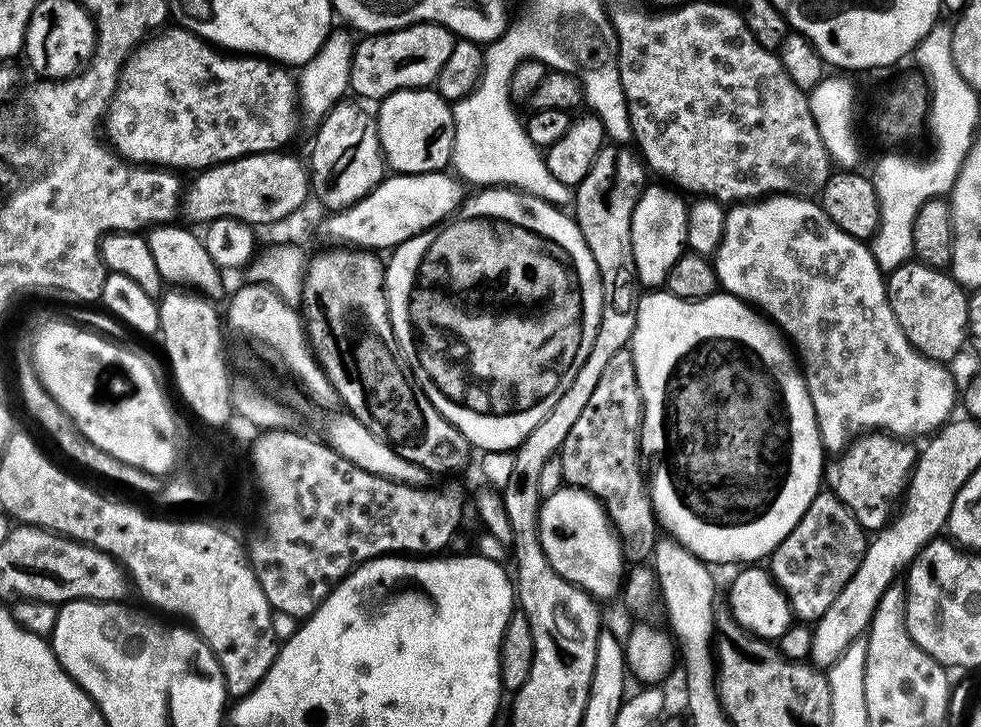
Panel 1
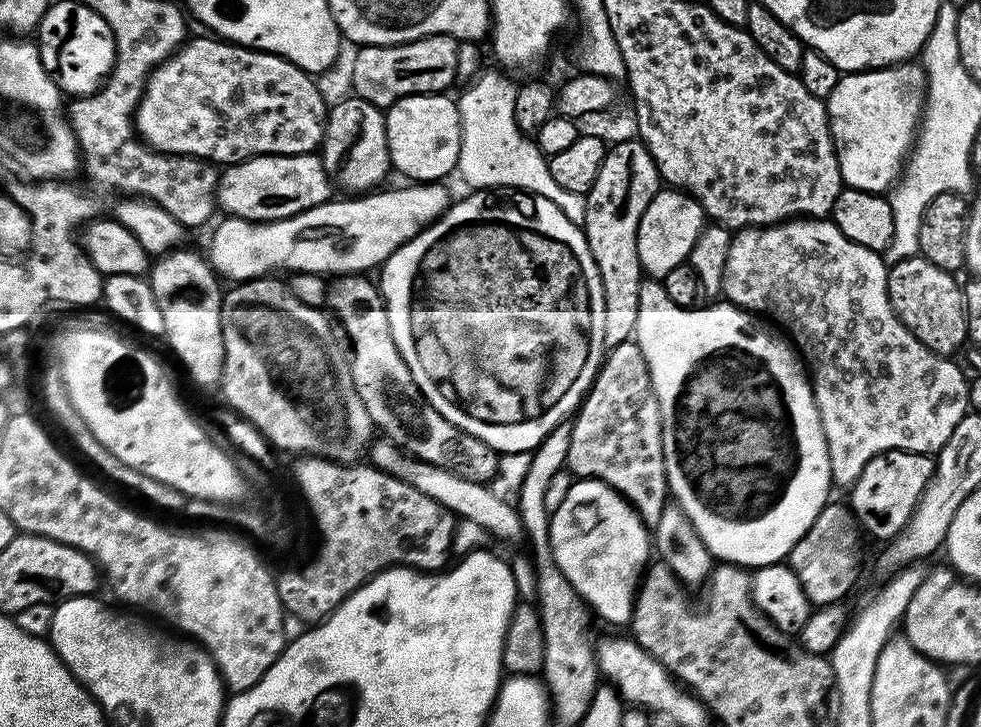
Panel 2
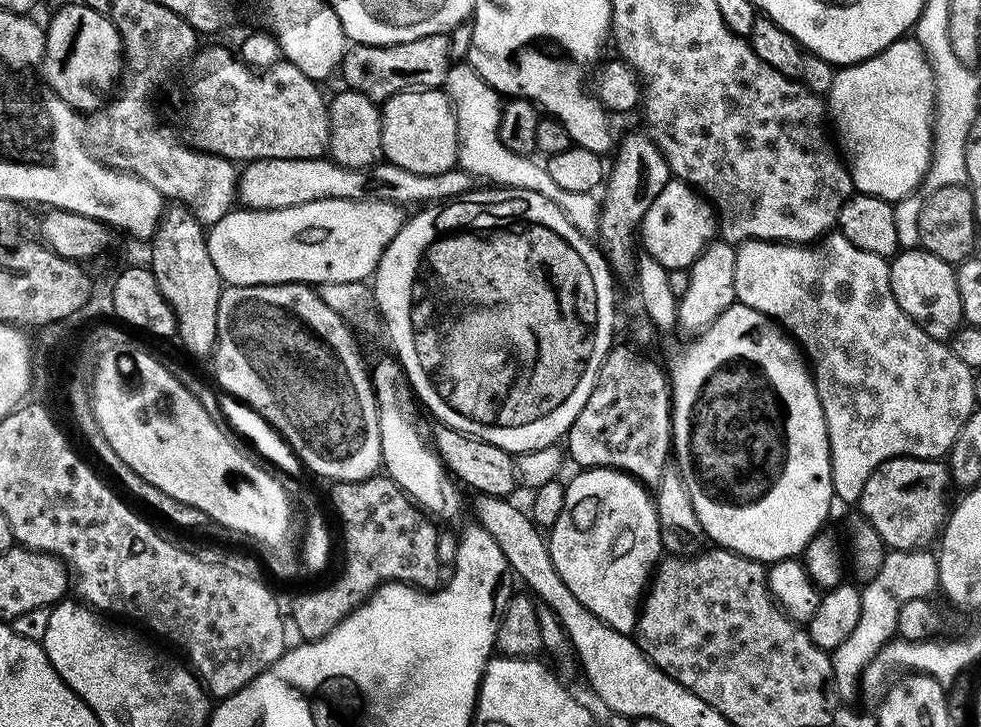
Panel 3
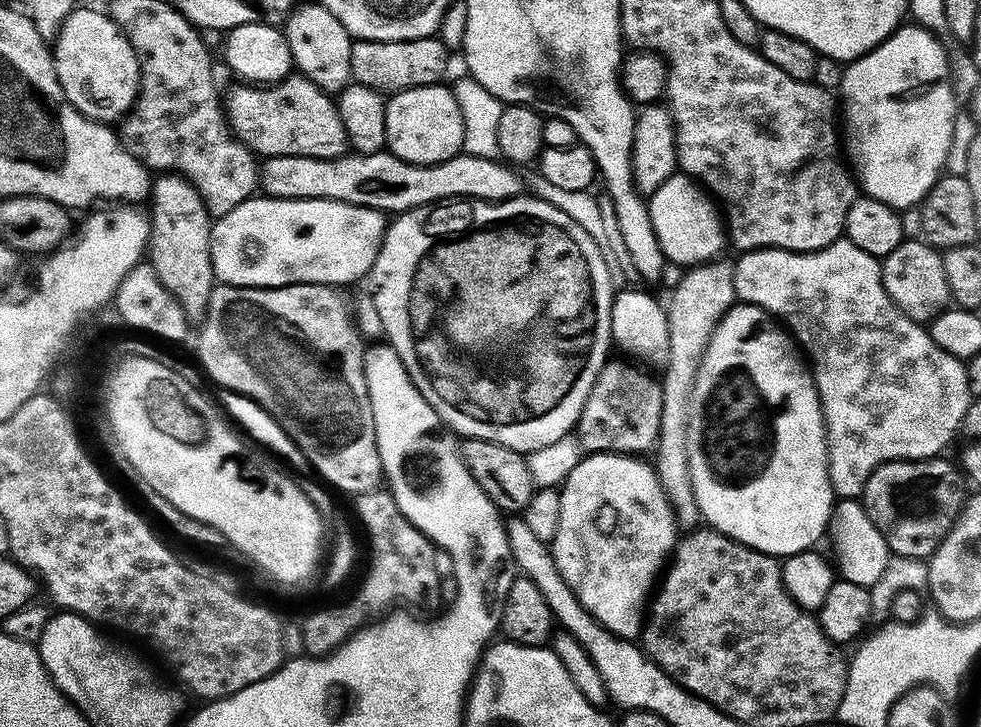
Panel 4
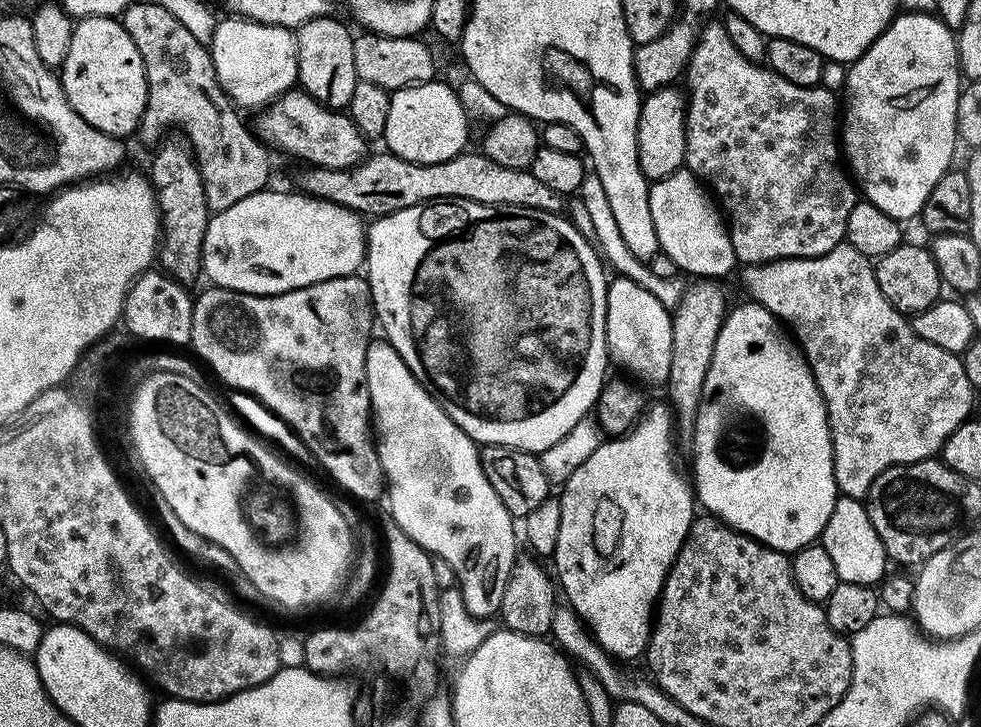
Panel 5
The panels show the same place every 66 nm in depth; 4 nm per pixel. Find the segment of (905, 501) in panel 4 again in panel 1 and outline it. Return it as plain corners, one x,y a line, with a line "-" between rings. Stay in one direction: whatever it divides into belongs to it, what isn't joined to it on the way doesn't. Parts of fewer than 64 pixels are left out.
883,432
864,434
837,455
833,464
831,461
827,465
827,487
851,510
865,533
875,534
888,527
894,516
892,507
895,504
897,507
898,501
905,495
918,459
917,449
908,444
911,443

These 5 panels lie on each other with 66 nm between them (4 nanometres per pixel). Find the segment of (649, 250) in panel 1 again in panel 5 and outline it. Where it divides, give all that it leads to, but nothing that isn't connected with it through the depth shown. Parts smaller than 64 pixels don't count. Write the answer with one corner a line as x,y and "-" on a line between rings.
681,170
655,181
648,189
648,201
660,252
670,257
681,273
689,272
692,278
720,278
716,276
737,267
725,217
709,189
691,172

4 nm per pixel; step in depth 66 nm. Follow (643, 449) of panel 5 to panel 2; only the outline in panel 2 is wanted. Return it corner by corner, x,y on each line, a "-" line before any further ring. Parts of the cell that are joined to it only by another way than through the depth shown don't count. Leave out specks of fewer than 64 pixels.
577,479
570,486
570,490
566,494
566,498
562,498
562,506
558,506
558,510
551,513
548,521
548,533
550,534
550,542
552,543
552,556
556,560
556,567
562,570
562,574
572,584
573,590
580,595
580,599
588,605
593,613
596,612
608,624
624,624
627,625
632,618
632,608
636,604
636,589
640,586
640,581
650,563
650,528
641,520
640,515
636,513
636,509
620,495
614,491
608,484
603,484
600,480

